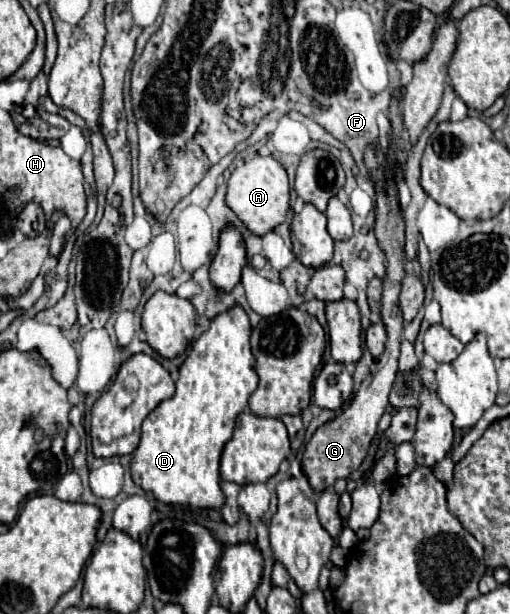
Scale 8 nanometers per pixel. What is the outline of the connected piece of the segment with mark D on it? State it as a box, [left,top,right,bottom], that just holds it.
[131,304,259,508]

